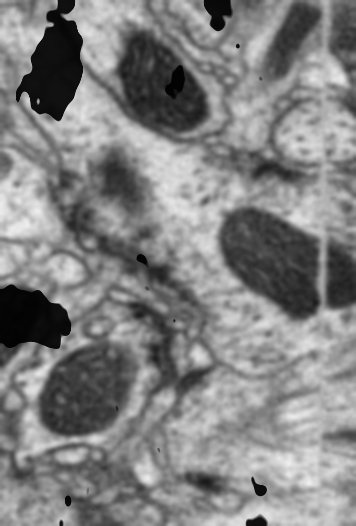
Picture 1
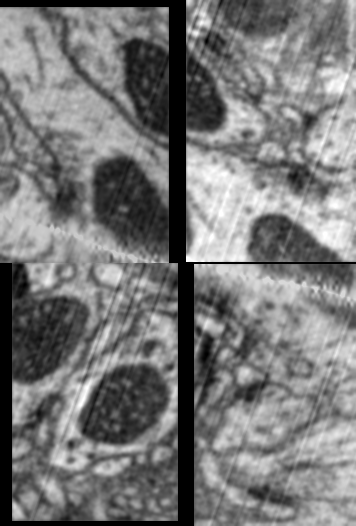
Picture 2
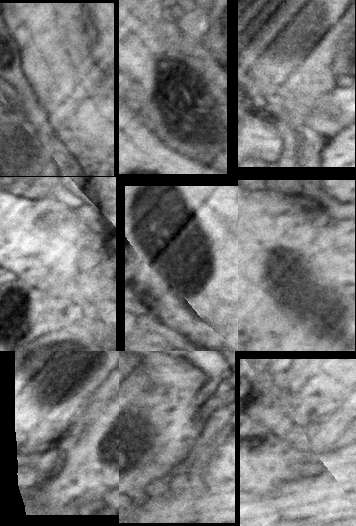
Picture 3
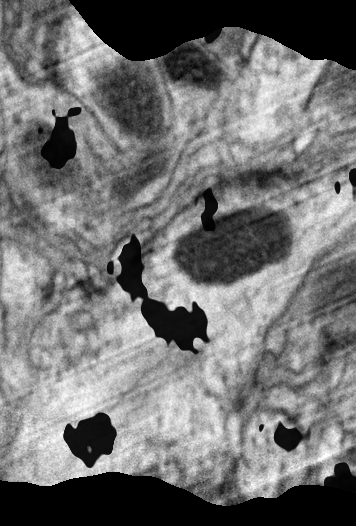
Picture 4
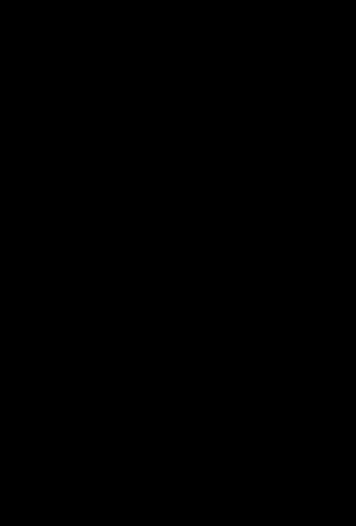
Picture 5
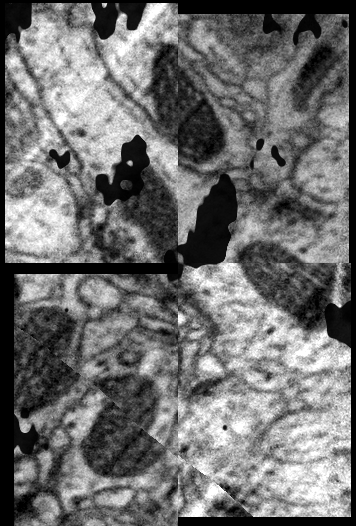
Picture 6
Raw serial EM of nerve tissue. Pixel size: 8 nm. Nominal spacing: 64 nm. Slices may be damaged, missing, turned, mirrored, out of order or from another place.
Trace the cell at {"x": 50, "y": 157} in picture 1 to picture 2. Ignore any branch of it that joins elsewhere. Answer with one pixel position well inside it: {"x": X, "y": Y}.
{"x": 27, "y": 145}

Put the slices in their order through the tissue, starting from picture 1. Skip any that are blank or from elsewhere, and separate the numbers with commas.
1, 6, 2, 3, 4

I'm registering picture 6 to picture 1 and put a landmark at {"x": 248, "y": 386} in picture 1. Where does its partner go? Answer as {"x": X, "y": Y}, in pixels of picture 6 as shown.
{"x": 260, "y": 398}

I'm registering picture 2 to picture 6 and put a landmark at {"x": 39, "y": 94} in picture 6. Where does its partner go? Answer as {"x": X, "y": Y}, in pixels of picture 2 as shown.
{"x": 15, "y": 98}

